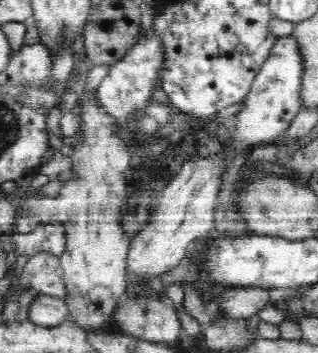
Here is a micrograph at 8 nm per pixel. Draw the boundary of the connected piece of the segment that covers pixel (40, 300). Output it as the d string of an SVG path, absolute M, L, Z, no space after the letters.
M40 294L31 304L29 320L41 327L55 327L68 320L68 309L64 299Z

